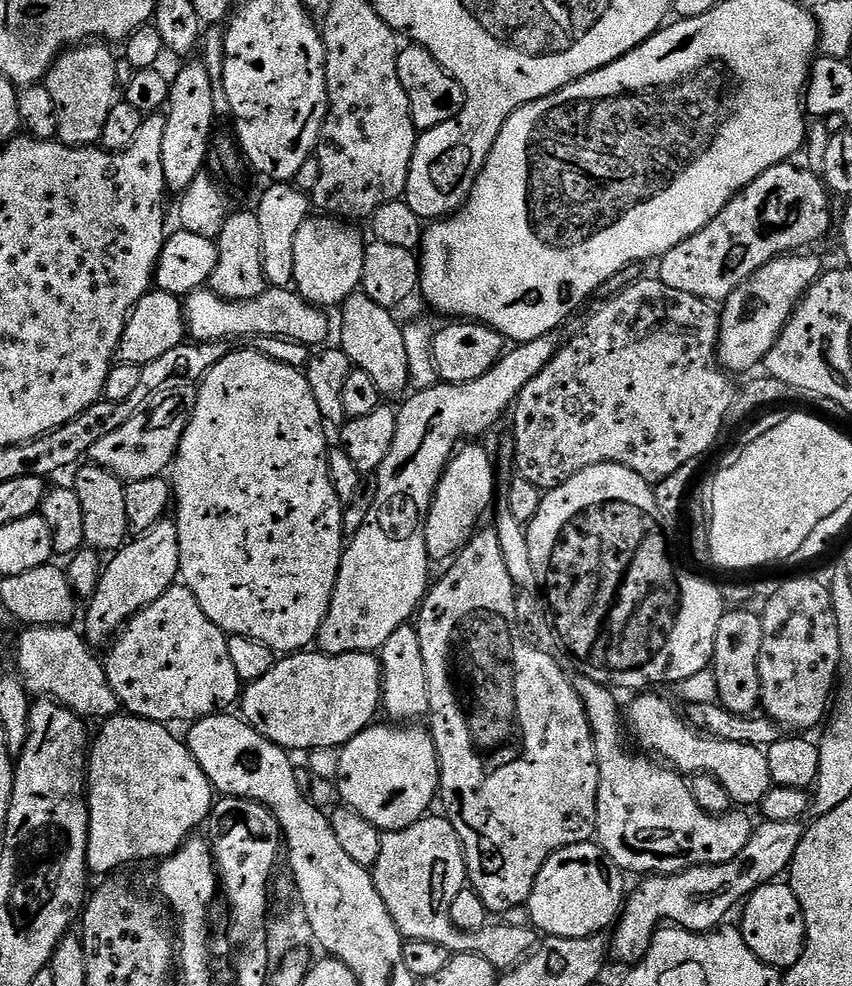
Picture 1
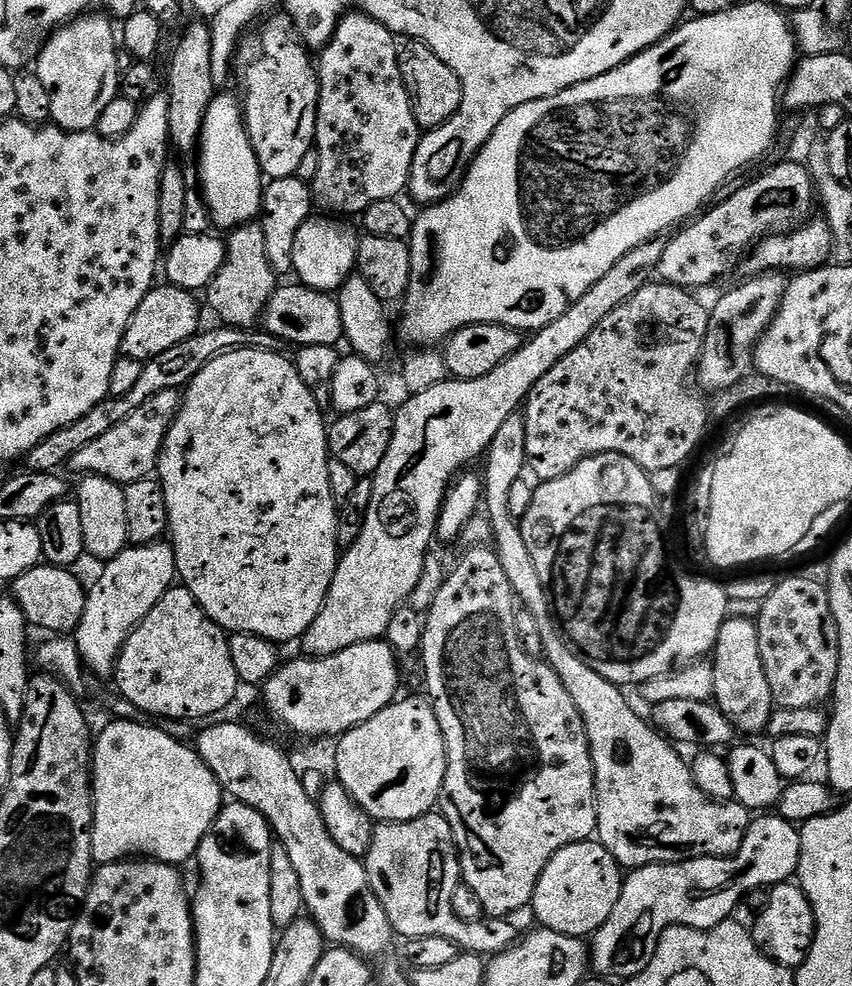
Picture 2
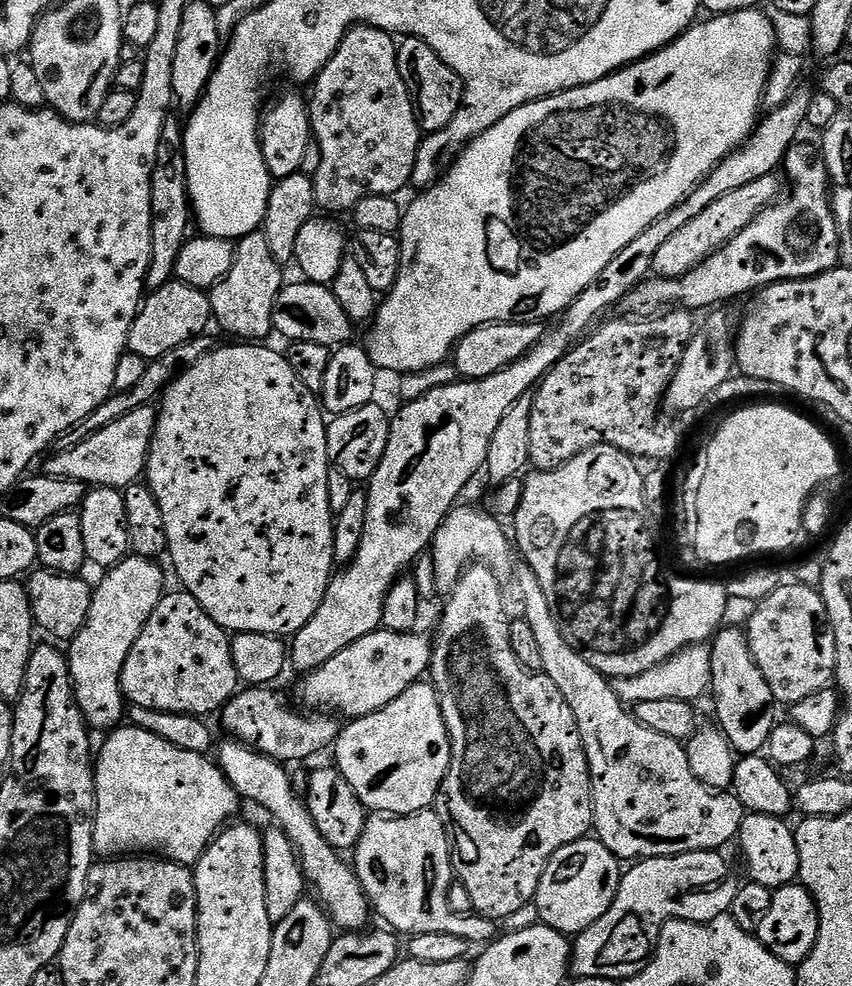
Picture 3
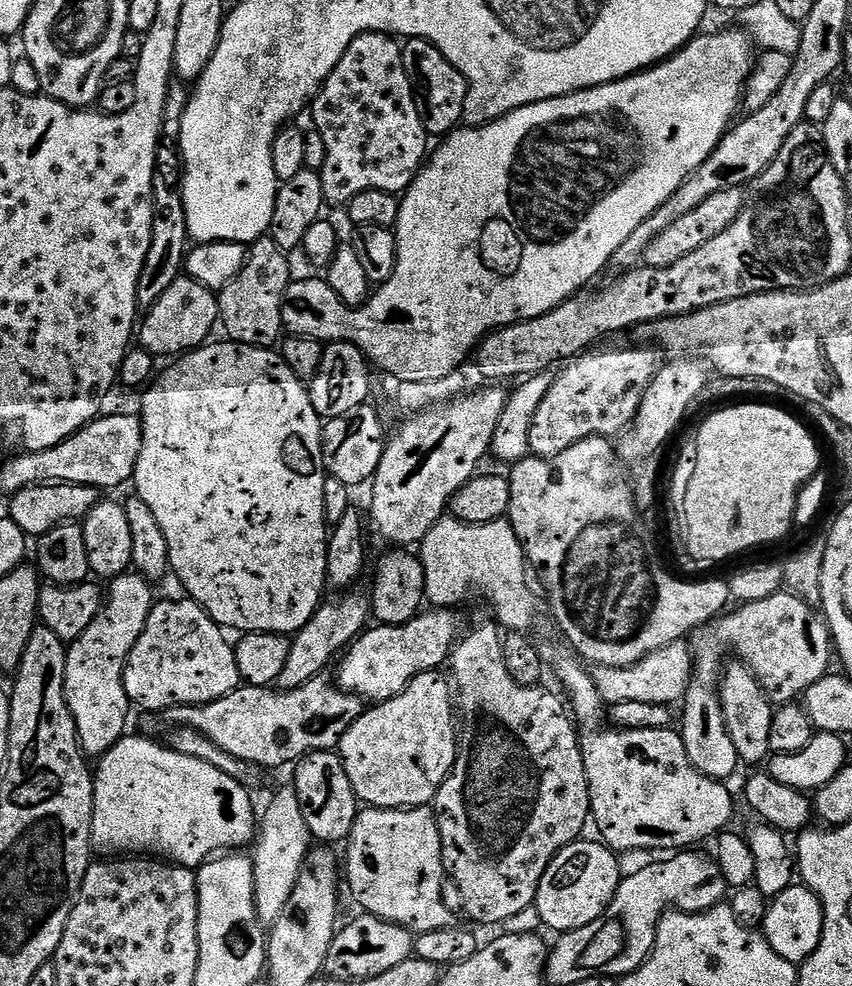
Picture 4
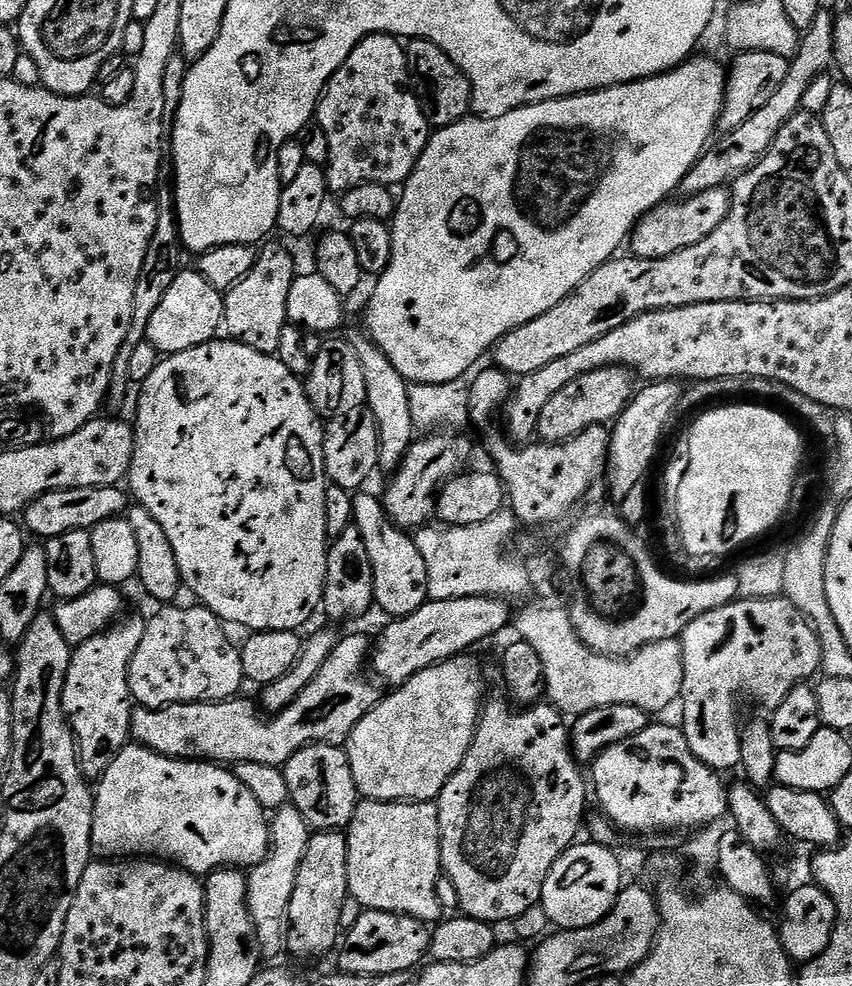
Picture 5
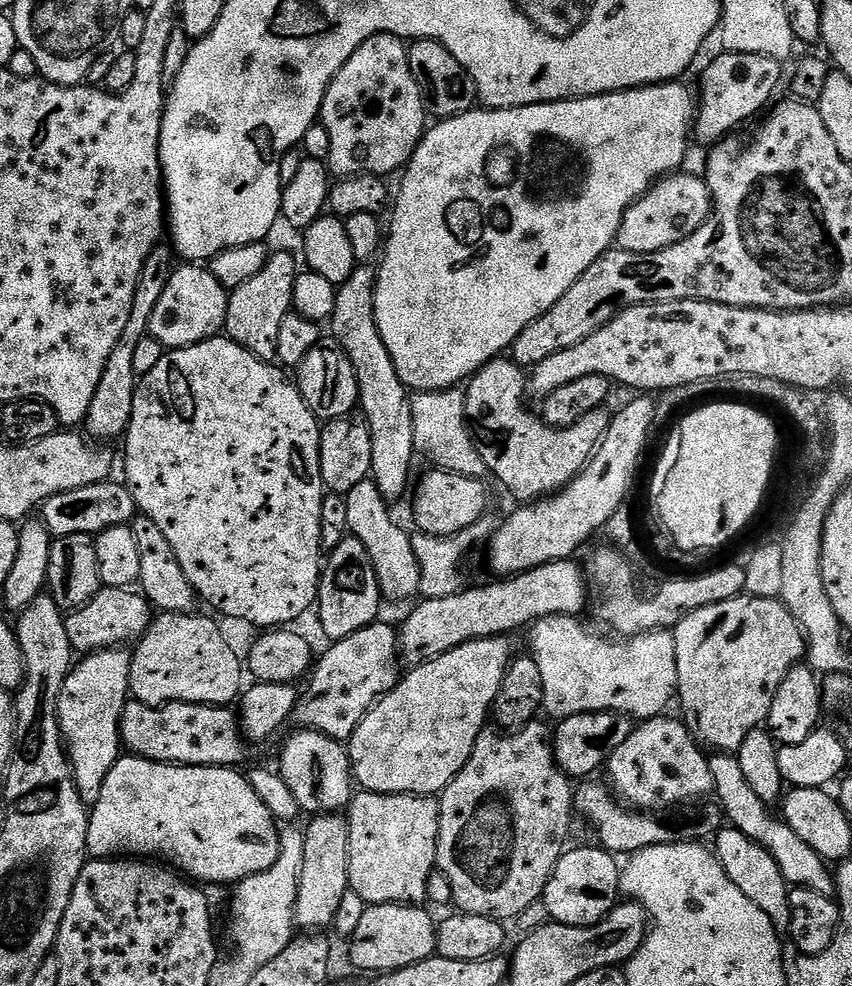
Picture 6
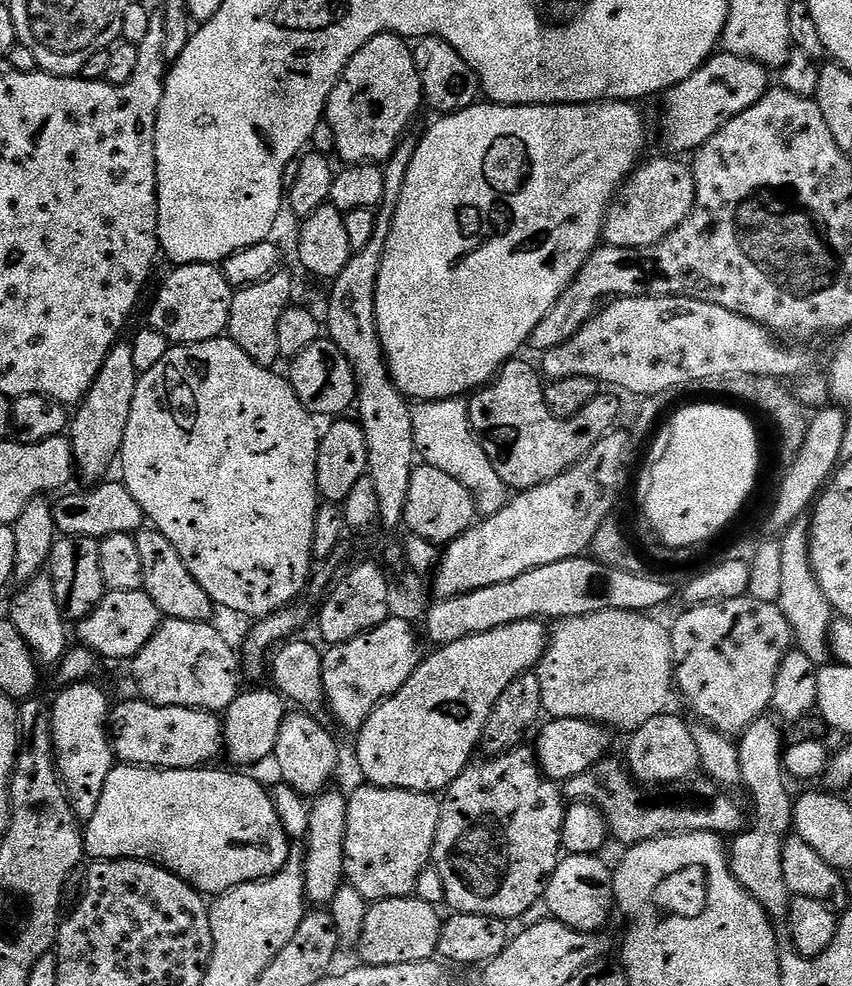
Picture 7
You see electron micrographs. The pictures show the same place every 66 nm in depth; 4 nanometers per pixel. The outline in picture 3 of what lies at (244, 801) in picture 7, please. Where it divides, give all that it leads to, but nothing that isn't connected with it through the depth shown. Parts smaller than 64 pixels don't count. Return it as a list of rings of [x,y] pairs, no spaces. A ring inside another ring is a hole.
[[[120,726],[105,736],[94,760],[95,855],[124,858],[129,854],[155,854],[176,864],[195,866],[217,832],[242,807],[239,794],[224,777],[219,763],[208,760],[205,754],[179,749],[138,727]]]

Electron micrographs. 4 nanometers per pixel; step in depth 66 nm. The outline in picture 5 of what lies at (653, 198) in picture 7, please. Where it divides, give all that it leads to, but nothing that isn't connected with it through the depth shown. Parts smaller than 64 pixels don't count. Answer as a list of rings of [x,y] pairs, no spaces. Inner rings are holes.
[[[727,187],[698,192],[680,199],[684,200],[673,199],[671,202],[659,204],[642,217],[640,223],[632,229],[631,255],[639,260],[666,258],[670,254],[678,254],[678,250],[686,250],[686,246],[694,246],[694,242],[702,242],[706,234],[712,234],[724,221],[731,204]]]

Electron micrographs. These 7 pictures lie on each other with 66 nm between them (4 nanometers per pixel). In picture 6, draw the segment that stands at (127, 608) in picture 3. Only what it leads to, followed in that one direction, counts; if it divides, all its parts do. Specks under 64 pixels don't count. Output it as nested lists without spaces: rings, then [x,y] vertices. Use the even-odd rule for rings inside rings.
[[[123,647],[105,648],[99,652],[90,652],[84,660],[75,665],[69,672],[62,690],[58,694],[58,710],[56,717],[60,723],[60,737],[64,739],[64,747],[68,753],[68,764],[72,768],[72,777],[76,789],[84,803],[91,806],[98,802],[102,794],[102,782],[106,782],[106,774],[114,770],[117,760],[122,755],[122,741],[120,739],[120,715],[130,699],[130,666],[132,652]]]

